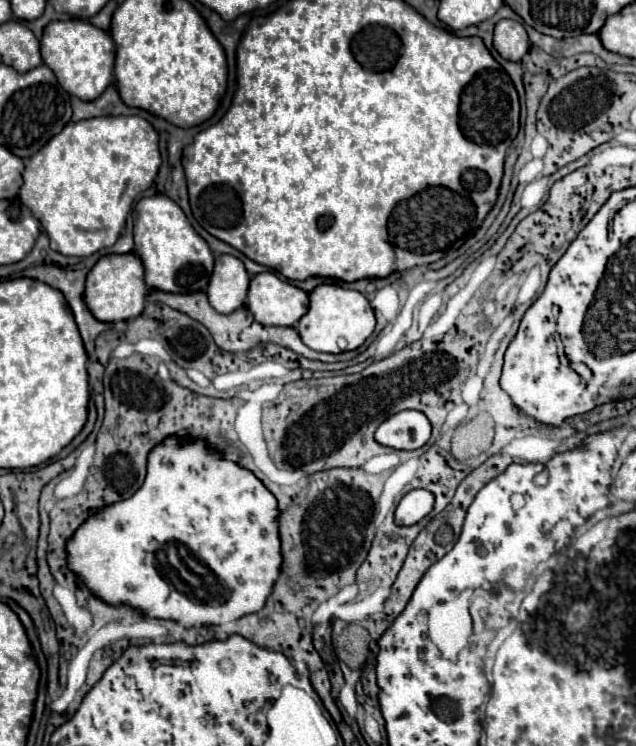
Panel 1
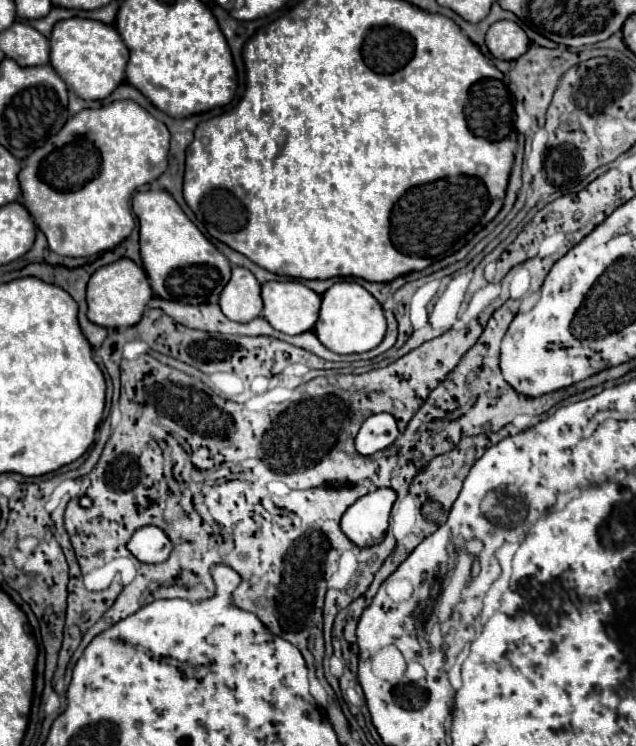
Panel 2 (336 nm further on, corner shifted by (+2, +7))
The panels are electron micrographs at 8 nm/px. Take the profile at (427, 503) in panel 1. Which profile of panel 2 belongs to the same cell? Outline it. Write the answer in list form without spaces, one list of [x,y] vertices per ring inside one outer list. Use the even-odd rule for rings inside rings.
[[[375,488],[359,498],[341,518],[341,530],[357,546],[379,544],[387,532],[387,518],[397,500],[393,488]]]

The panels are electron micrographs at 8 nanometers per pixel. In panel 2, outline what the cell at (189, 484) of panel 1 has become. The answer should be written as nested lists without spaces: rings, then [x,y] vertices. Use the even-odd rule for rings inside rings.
[[[141,526],[131,542],[127,542],[127,550],[143,564],[161,564],[165,562],[171,552],[173,552],[175,544],[171,542],[171,538],[157,526]]]

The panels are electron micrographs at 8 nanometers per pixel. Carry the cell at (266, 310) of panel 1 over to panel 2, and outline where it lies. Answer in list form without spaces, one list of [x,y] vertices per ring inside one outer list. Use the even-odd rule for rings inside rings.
[[[265,282],[261,288],[263,318],[283,334],[301,334],[313,328],[321,296],[301,282]]]

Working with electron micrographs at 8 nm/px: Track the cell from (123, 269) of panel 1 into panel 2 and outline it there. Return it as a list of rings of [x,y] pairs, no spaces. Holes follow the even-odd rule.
[[[121,258],[93,272],[86,289],[86,301],[89,304],[87,316],[91,322],[103,328],[127,328],[137,324],[137,320],[141,320],[143,310],[151,300],[151,296],[153,292],[143,268],[129,258]]]

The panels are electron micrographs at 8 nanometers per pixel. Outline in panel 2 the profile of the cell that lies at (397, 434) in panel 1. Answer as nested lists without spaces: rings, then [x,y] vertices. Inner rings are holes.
[[[381,412],[381,414],[369,416],[363,422],[363,426],[355,438],[355,448],[359,454],[371,456],[371,454],[391,446],[397,438],[399,438],[397,420],[393,420],[393,416],[389,416],[387,412]]]

